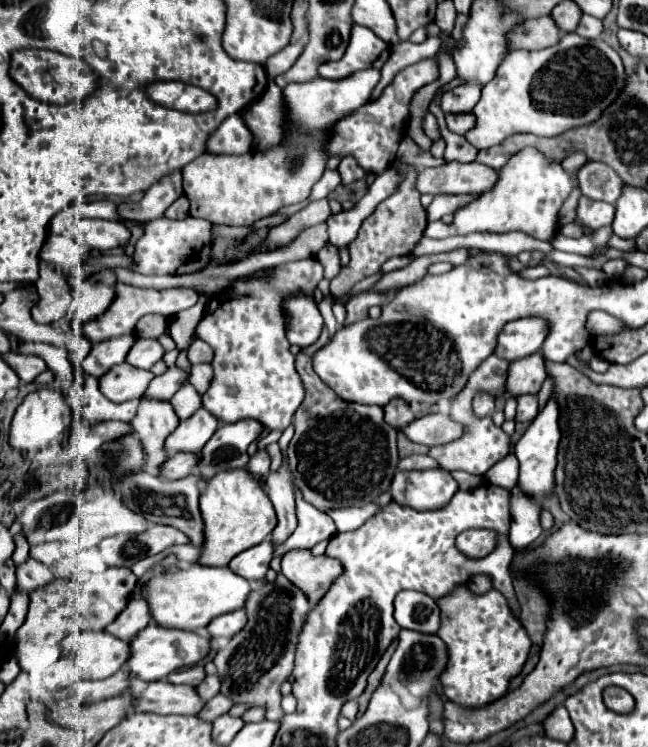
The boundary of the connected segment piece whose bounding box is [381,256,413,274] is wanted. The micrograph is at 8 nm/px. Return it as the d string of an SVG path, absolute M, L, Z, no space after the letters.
M393 256L389 258L383 266L381 266L381 272L391 272L391 270L399 270L399 268L405 268L409 262L413 260L413 256Z

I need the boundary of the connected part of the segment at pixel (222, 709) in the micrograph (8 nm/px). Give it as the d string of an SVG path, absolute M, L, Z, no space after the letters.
M217 694L215 698L211 698L211 700L205 704L205 708L203 708L197 716L199 716L201 720L205 720L205 722L213 722L213 720L215 720L215 718L219 718L221 714L225 714L229 708L231 708L229 698L225 698L225 696Z

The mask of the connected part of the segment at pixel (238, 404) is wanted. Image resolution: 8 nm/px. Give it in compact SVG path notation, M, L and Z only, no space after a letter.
M305 258L260 271L207 300L205 316L195 328L195 336L215 352L211 362L213 380L211 388L203 394L203 408L223 422L255 418L269 430L285 430L291 424L295 410L303 402L305 388L285 336L283 298L299 292L311 296L321 278L321 262Z

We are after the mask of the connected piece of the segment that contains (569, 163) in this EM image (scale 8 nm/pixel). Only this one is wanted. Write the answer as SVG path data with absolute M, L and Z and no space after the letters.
M573 154L573 156L569 156L569 158L563 162L563 170L565 170L567 174L575 176L575 174L579 172L579 168L581 168L585 162L587 162L585 154Z

